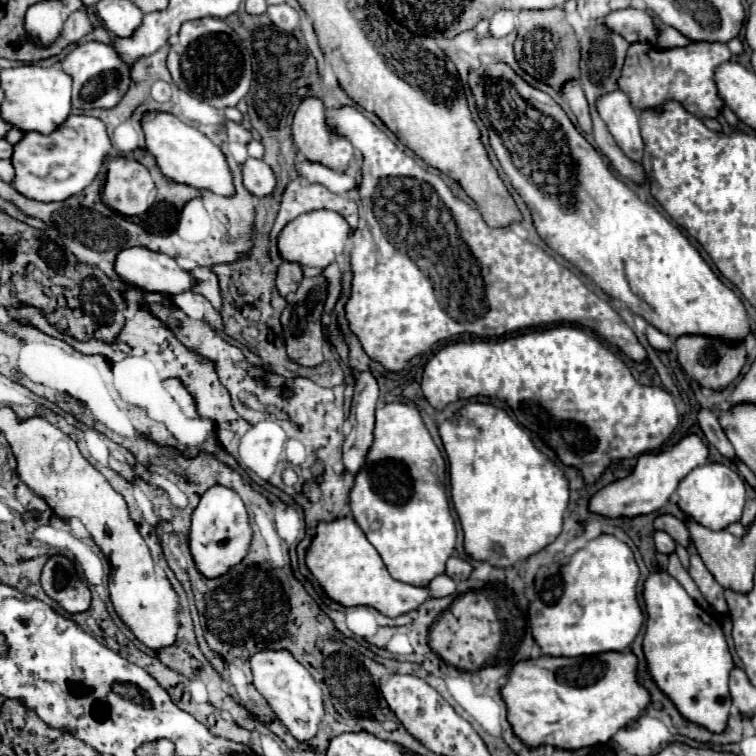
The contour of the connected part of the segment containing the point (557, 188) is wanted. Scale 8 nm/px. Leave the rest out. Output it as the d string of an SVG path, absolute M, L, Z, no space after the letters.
M492 62L490 72L484 76L468 76L468 84L474 94L478 118L488 128L488 140L496 160L526 202L538 236L556 254L564 256L606 294L620 298L634 314L668 336L678 338L692 332L724 336L724 340L744 340L750 334L750 320L742 300L718 280L674 222L652 204L642 202L632 188L612 174L598 150L576 130L566 112L546 92L530 86L504 62Z

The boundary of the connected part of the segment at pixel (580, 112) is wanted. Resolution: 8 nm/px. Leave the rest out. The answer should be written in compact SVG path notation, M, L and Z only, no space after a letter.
M568 80L562 84L562 96L566 98L570 110L574 112L574 116L578 118L578 124L584 132L590 132L592 128L592 120L590 120L590 112L588 112L588 102L586 96L580 88L578 80Z

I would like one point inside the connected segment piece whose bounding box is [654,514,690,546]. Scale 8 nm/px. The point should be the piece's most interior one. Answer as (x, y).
(667, 522)

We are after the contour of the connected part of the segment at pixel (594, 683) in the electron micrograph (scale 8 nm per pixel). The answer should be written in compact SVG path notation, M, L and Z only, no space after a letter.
M630 648L624 652L602 652L578 658L540 656L538 660L518 662L510 670L510 680L502 688L502 696L508 706L508 720L514 732L530 748L540 744L552 744L558 748L584 748L598 742L604 744L650 706L650 692L638 682L636 670L638 658Z

